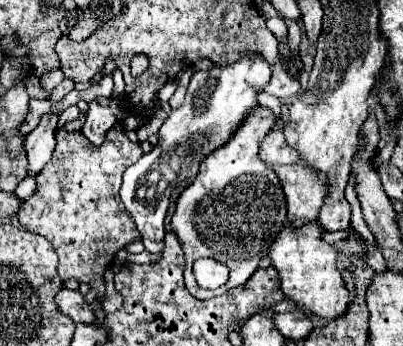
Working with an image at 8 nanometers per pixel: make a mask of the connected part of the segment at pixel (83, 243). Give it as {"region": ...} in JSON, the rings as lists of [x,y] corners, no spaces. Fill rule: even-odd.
{"region":[[[118,124],[106,134],[106,140],[102,146],[90,146],[90,142],[86,142],[86,136],[82,136],[82,132],[58,130],[54,156],[44,166],[44,170],[36,176],[36,192],[30,198],[20,202],[18,222],[22,224],[22,228],[44,236],[60,256],[58,276],[62,280],[74,278],[78,282],[86,282],[96,290],[96,300],[92,302],[92,310],[96,314],[102,312],[100,306],[104,298],[104,270],[108,268],[108,264],[112,264],[118,250],[126,248],[126,244],[134,240],[140,240],[136,224],[120,200],[120,184],[122,184],[124,170],[136,164],[142,154],[144,152],[140,144],[128,140],[128,136]]]}

